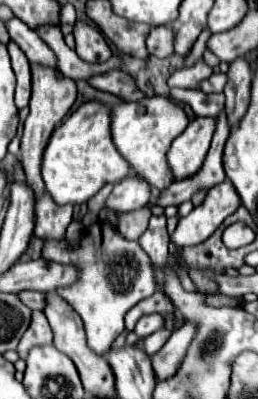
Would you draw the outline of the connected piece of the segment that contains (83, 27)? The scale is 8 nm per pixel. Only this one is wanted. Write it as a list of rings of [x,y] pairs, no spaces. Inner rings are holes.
[[[84,21],[74,23],[72,31],[76,39],[76,53],[88,63],[106,63],[112,57],[112,51],[104,39],[104,35]]]

